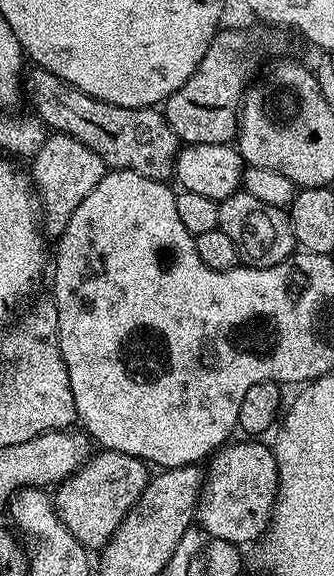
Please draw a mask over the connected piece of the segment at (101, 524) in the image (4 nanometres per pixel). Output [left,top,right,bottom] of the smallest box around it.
[54,450,149,550]

